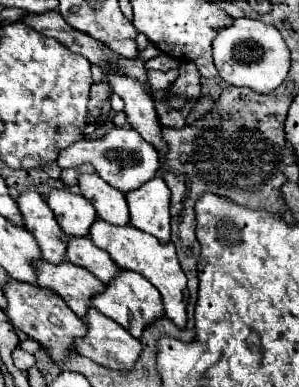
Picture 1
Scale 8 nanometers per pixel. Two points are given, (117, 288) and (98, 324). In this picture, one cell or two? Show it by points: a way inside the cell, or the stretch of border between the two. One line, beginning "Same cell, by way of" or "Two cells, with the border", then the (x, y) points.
Two cells, with the border (92, 307), (96, 308), (106, 317), (112, 318), (121, 326), (124, 326), (127, 332), (131, 333), (131, 336), (139, 339)

